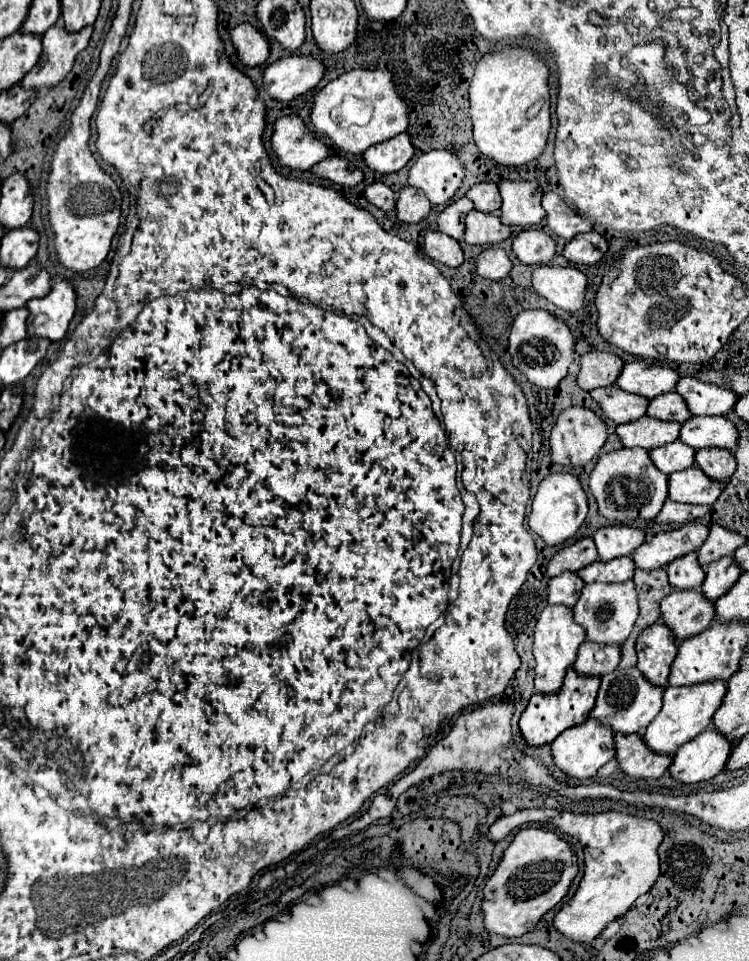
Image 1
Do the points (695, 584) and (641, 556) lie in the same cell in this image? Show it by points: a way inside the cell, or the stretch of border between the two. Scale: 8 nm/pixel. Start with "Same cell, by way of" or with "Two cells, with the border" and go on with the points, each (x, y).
Two cells, with the border (666, 567), (667, 564), (670, 564), (673, 560), (676, 560), (681, 556), (689, 555), (689, 552), (697, 551)

